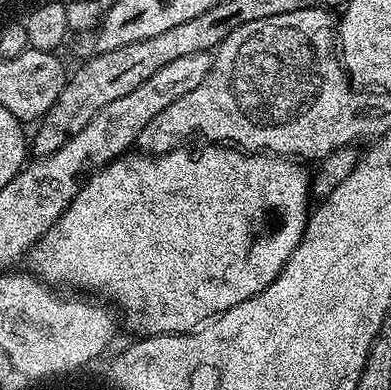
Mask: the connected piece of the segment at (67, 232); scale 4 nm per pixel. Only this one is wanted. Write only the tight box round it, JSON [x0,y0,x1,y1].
[28,145,311,337]

